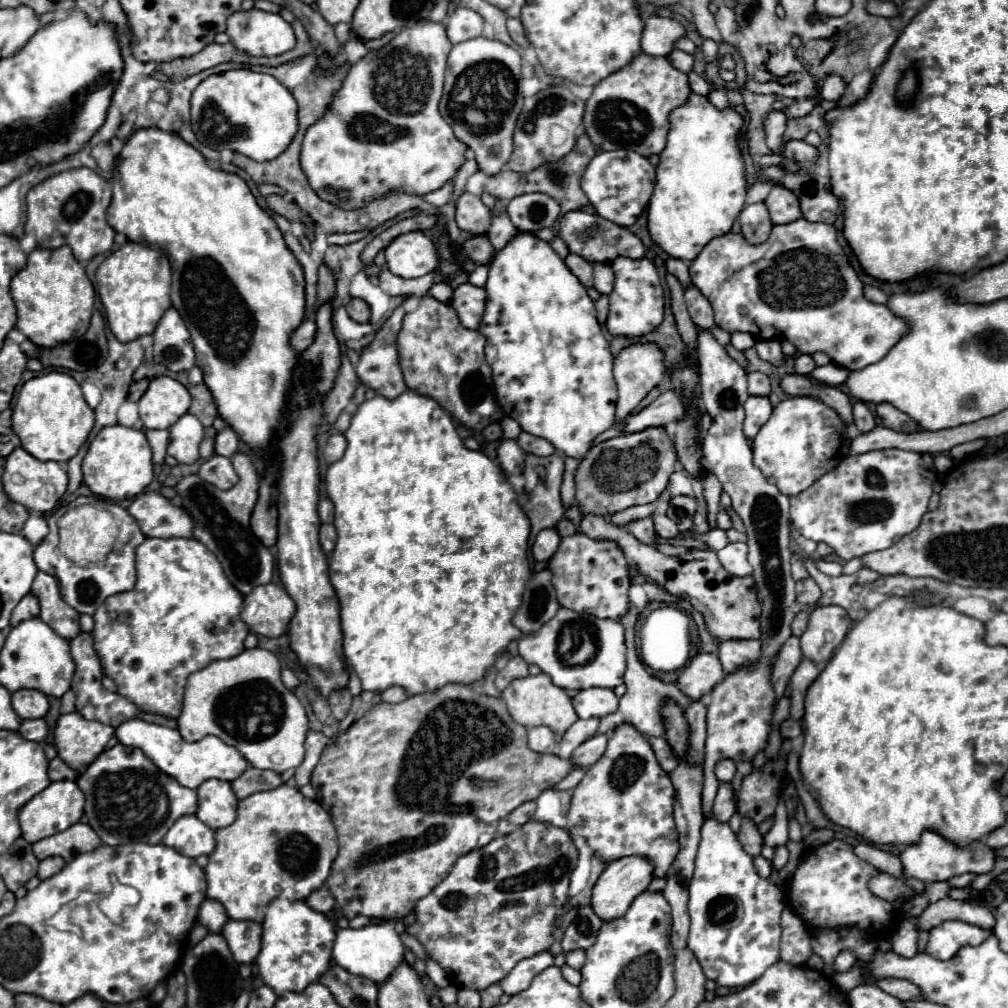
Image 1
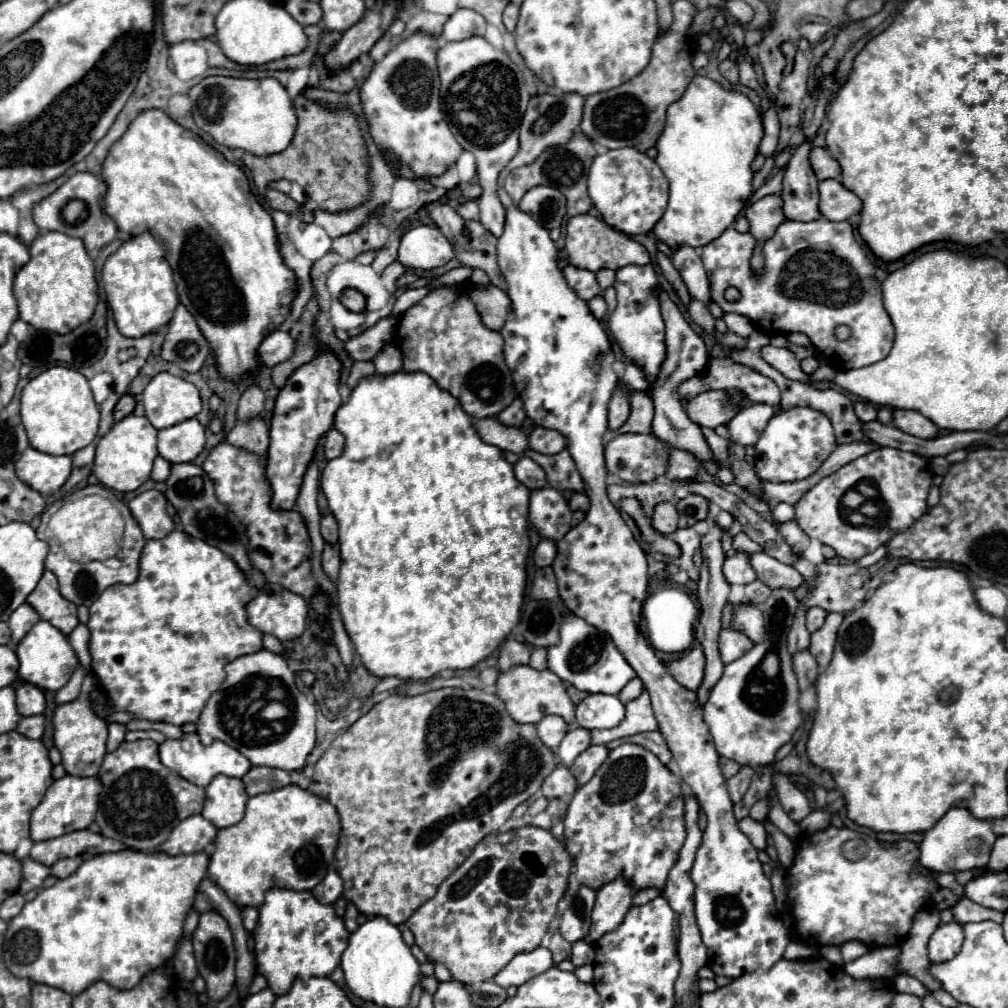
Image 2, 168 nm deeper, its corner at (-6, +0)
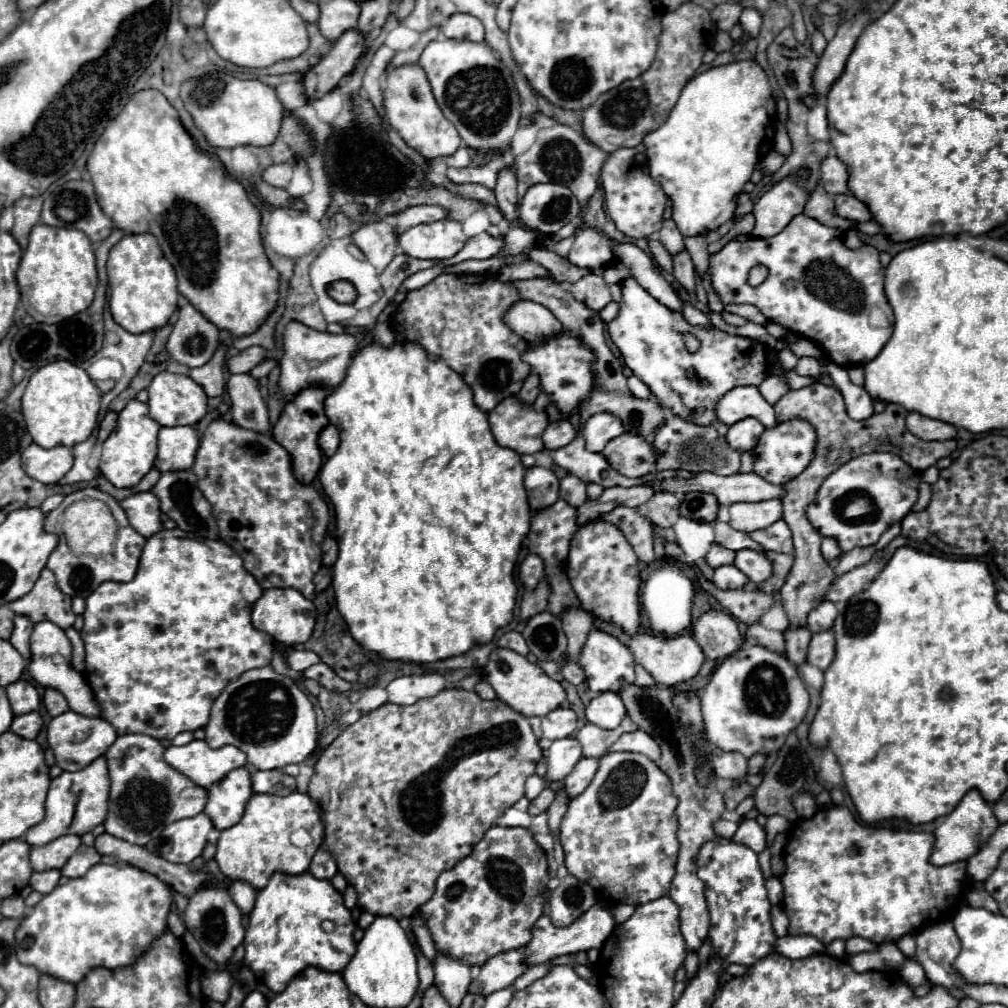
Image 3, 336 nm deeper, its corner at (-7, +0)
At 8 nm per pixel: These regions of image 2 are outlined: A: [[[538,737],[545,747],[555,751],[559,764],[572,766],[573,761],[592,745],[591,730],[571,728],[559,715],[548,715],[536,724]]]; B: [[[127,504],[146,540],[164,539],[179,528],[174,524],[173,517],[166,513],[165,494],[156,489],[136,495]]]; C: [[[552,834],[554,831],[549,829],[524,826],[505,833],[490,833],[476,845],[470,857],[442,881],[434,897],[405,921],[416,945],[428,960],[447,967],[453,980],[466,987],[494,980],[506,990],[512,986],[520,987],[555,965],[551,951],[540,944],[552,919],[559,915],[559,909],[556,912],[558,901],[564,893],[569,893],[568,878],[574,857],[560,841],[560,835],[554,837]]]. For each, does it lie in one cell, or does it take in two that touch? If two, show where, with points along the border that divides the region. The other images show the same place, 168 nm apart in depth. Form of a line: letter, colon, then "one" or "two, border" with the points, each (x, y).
A: two, border (571, 728), (561, 739), (555, 751)
B: one
C: two, border (540, 947), (538, 946), (527, 952), (517, 954), (493, 979)

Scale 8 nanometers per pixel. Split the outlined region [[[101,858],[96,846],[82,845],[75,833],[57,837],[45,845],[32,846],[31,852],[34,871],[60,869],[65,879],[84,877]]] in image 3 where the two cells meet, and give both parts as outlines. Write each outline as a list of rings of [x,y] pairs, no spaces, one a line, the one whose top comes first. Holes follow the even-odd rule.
[[[74,833],[57,837],[45,845],[32,846],[32,869],[38,872],[52,869],[61,870],[67,860],[76,853],[80,844],[80,838]]]
[[[80,844],[76,853],[61,868],[62,878],[78,879],[84,877],[91,867],[100,863],[101,858],[101,853],[97,851],[96,846]]]

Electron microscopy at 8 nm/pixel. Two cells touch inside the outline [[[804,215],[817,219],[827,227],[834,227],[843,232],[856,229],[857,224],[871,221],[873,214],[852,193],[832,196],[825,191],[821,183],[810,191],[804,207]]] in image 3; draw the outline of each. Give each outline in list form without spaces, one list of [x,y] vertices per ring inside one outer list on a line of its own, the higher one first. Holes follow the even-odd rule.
[[[821,183],[810,191],[809,199],[804,207],[804,215],[817,219],[827,227],[834,227],[843,232],[856,229],[856,222],[839,217],[836,213],[834,196],[829,195]]]
[[[852,193],[836,195],[834,200],[836,213],[841,218],[849,219],[856,222],[856,224],[873,219],[873,214],[867,208],[867,205],[862,203],[857,197],[854,197]]]

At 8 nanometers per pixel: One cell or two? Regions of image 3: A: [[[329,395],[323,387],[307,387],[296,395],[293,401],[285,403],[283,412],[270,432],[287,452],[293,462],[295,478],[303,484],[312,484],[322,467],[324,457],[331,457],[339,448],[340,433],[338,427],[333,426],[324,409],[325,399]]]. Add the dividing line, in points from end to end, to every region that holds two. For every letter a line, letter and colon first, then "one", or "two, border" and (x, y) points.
A: two, border (329, 423), (318, 433), (316, 439), (323, 457)

